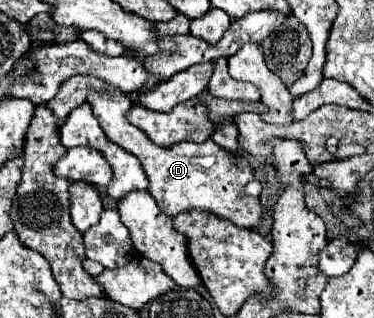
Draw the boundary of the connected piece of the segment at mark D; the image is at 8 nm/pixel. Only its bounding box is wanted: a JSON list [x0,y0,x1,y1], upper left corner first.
[87,91,261,229]

